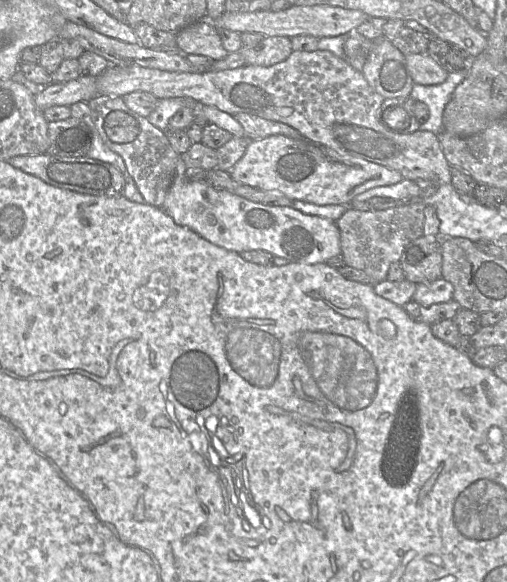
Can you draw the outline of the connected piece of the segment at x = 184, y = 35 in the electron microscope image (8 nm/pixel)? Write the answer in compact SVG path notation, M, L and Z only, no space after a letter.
M207 19L192 23L175 35L181 54L208 56L214 61L221 60L228 54L222 45L218 29Z

